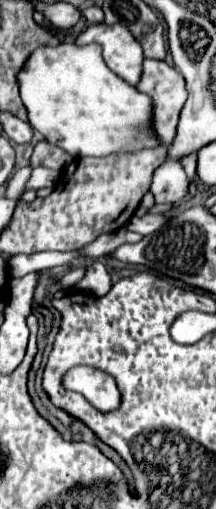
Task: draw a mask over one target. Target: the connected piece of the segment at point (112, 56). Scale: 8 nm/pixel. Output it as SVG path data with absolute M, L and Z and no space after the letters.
M89 25L85 31L81 31L75 39L77 45L87 43L99 43L103 47L103 59L107 67L123 77L129 85L137 85L141 77L141 65L143 65L143 49L139 41L125 29L123 25Z

